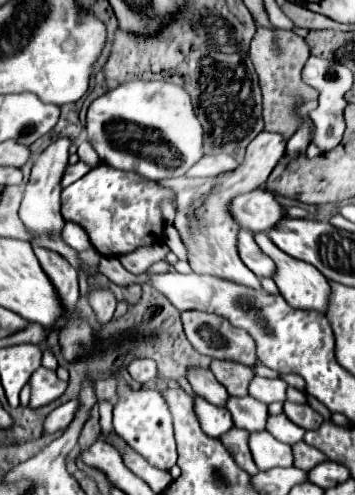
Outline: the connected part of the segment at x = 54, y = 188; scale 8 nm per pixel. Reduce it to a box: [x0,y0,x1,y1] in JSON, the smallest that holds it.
[19,137,81,269]

